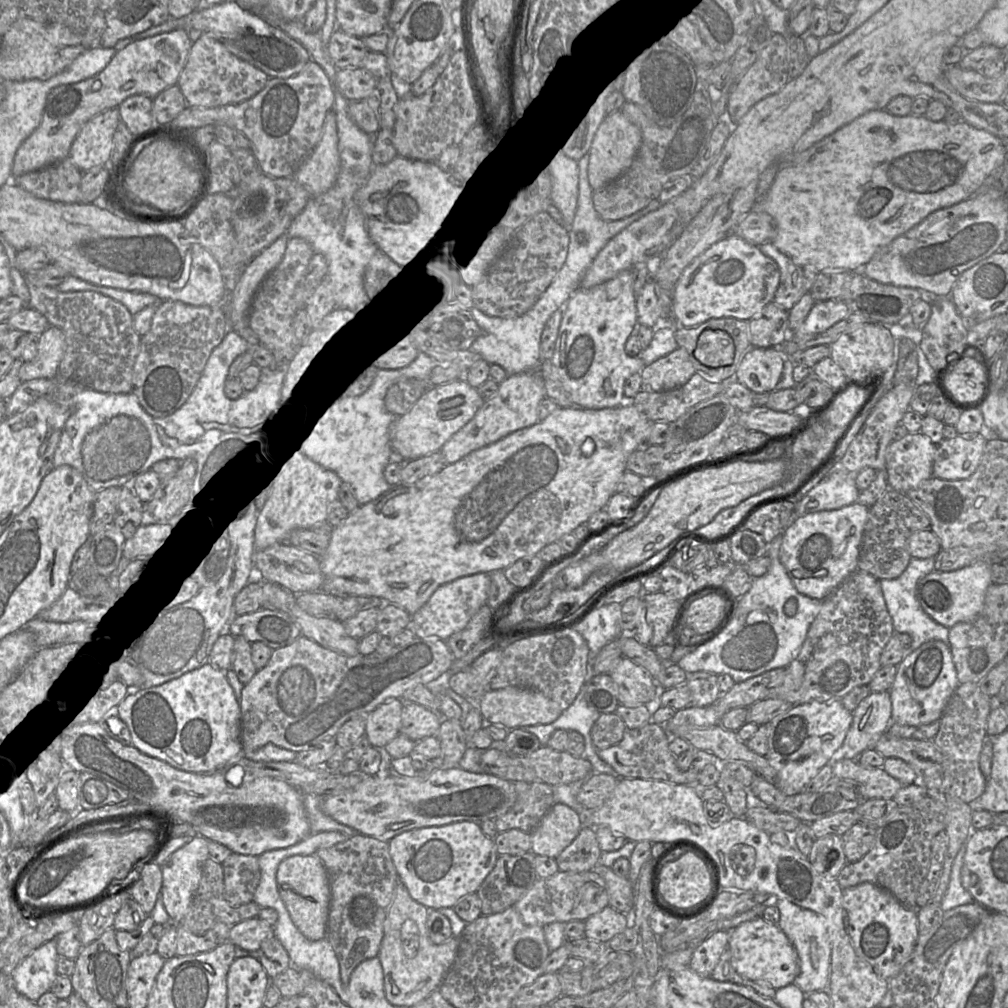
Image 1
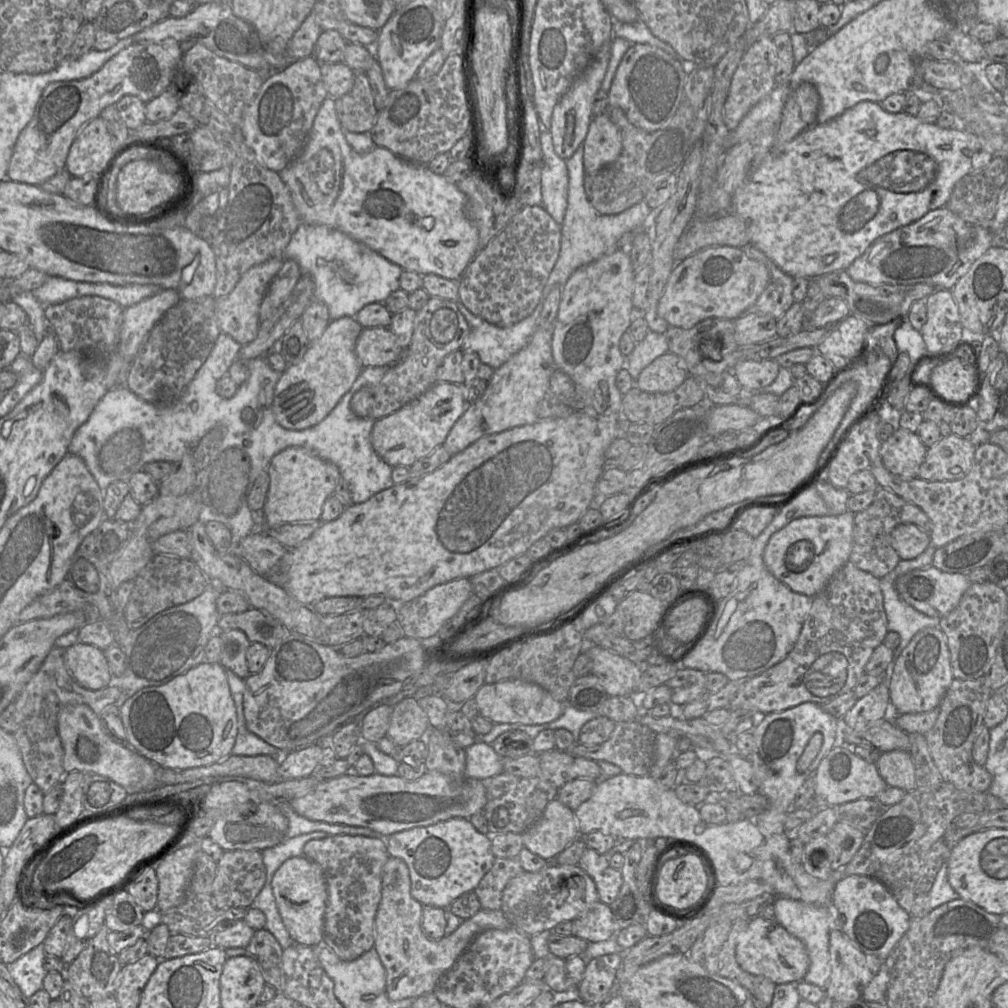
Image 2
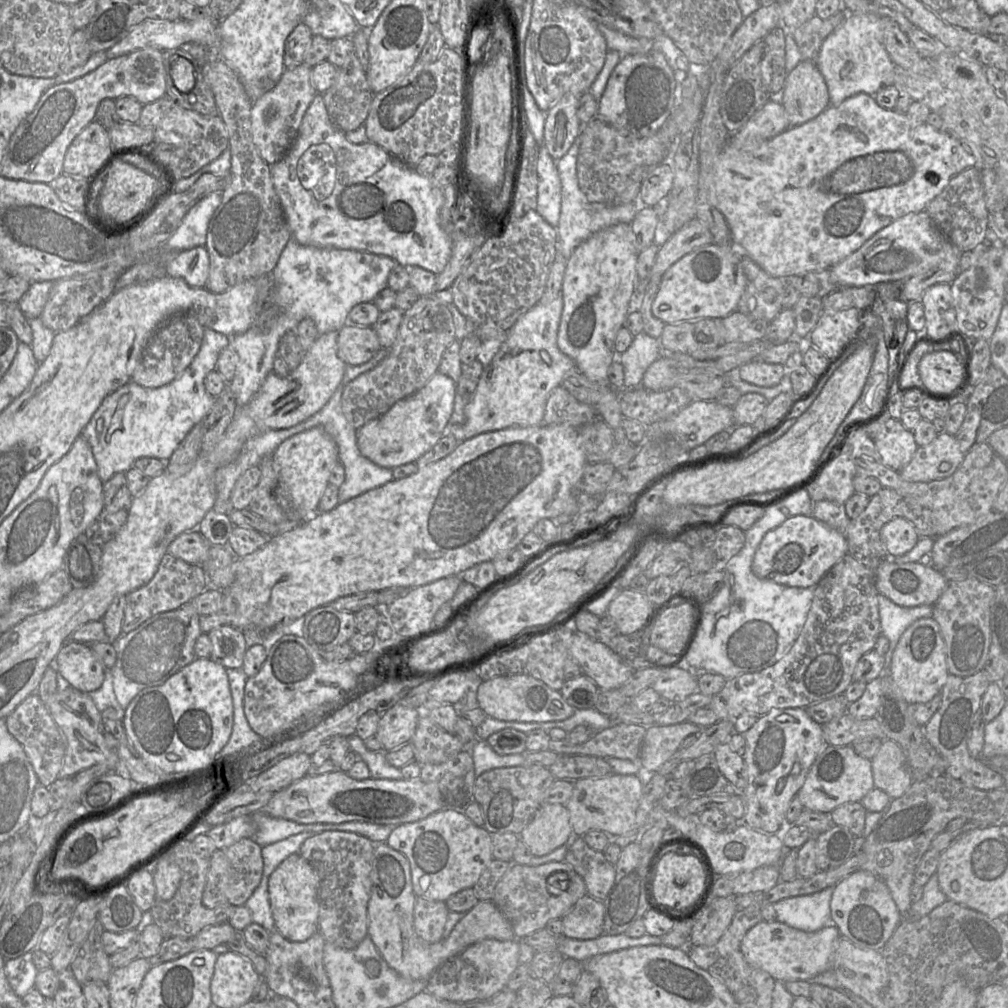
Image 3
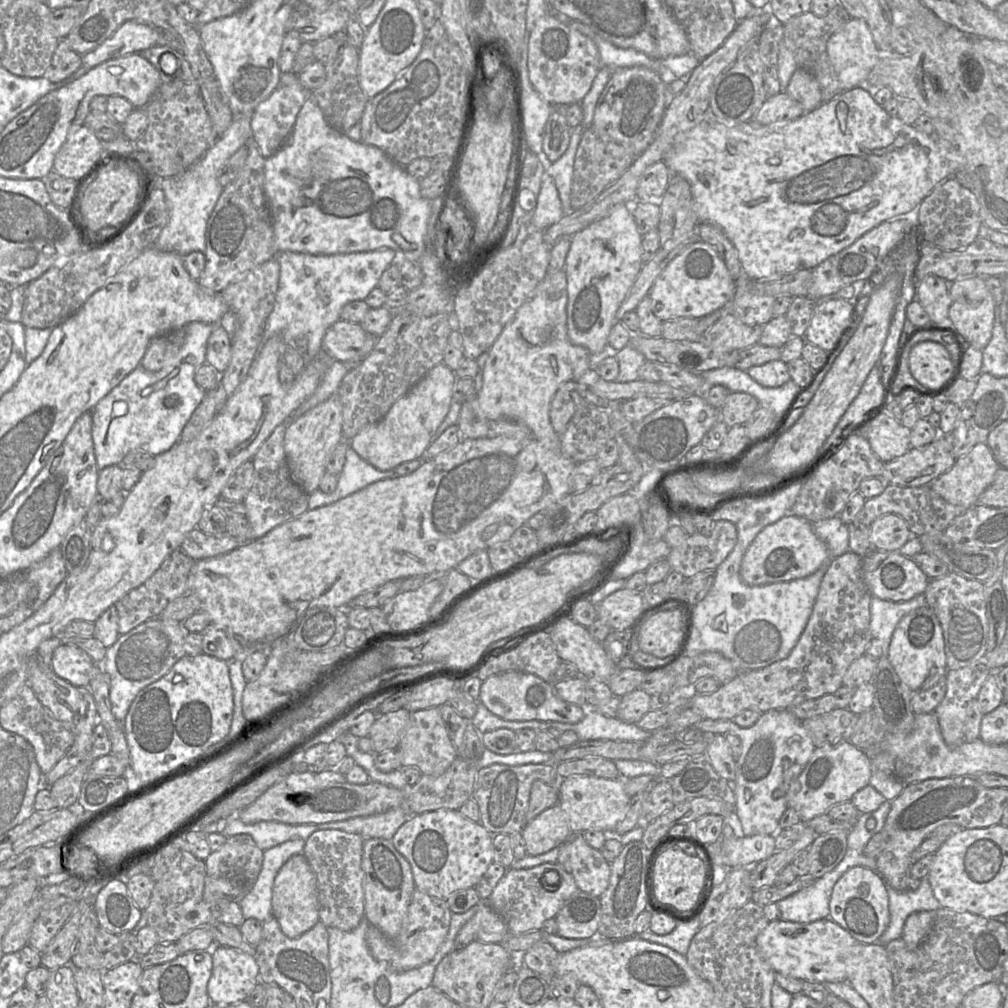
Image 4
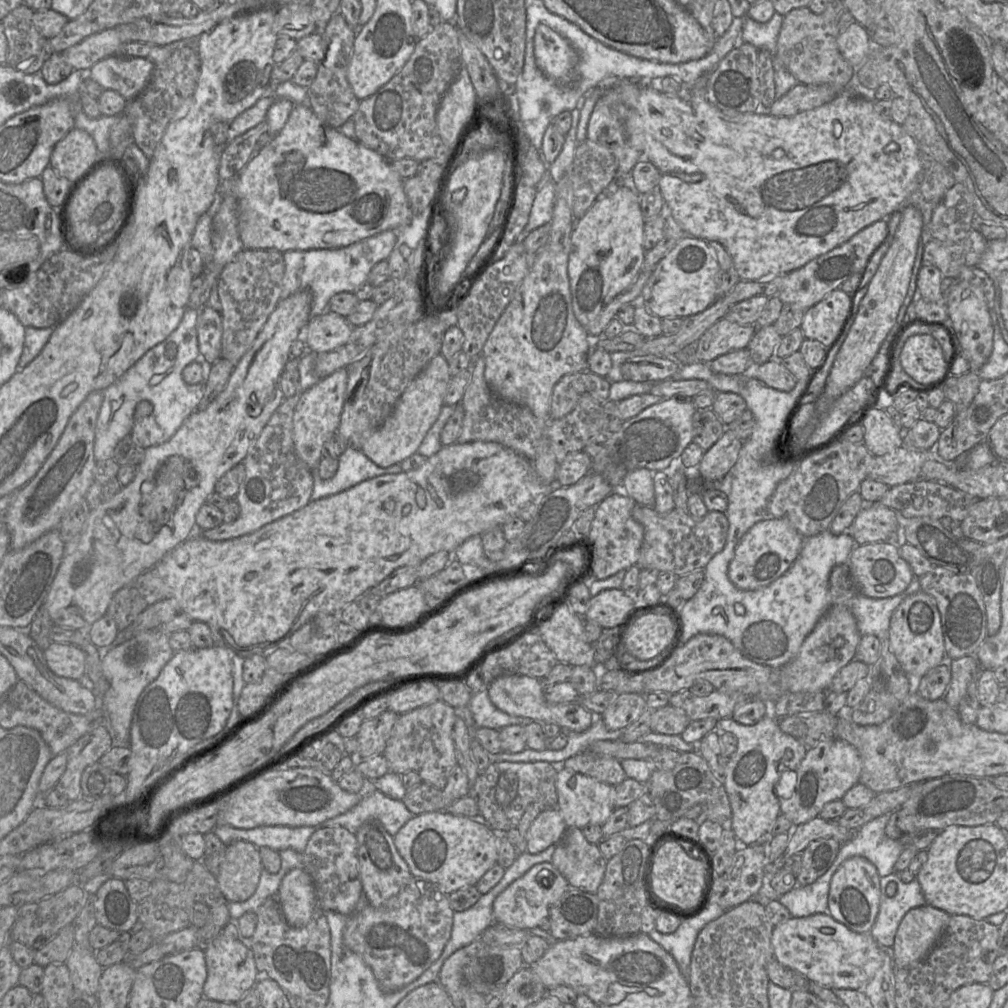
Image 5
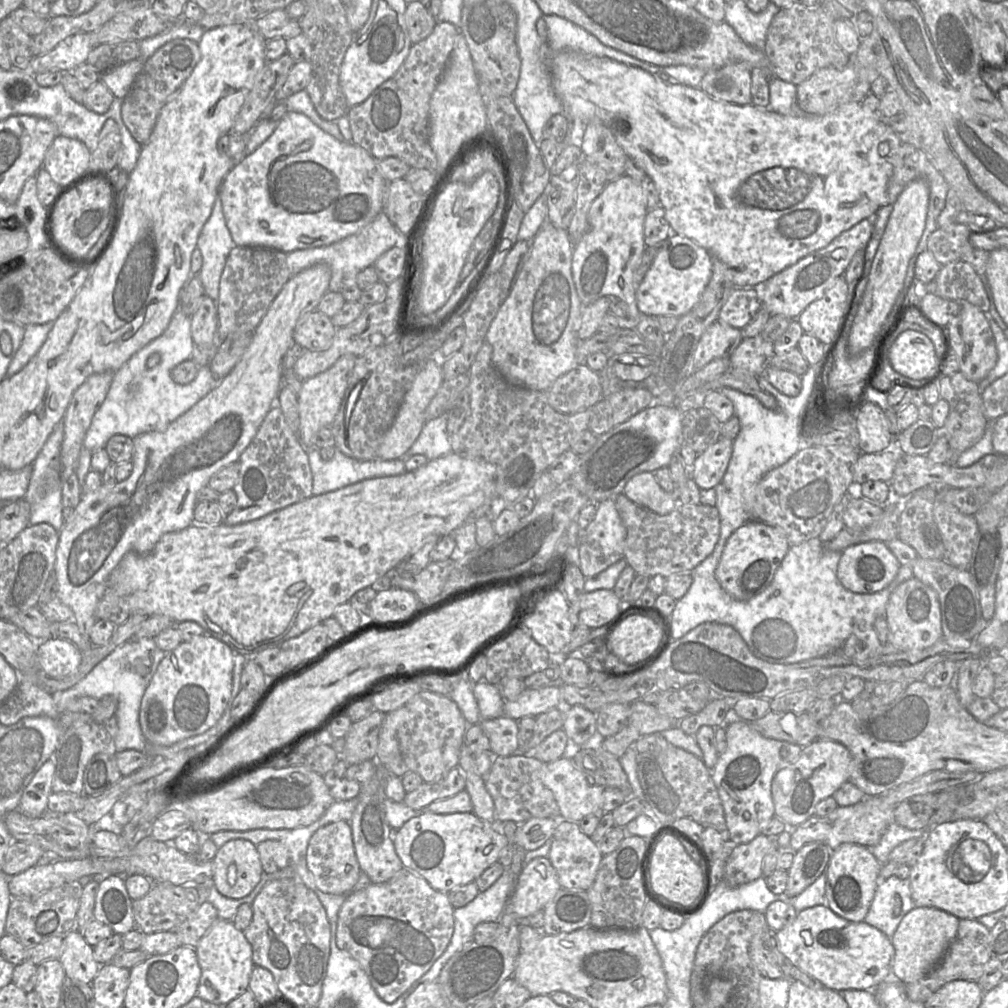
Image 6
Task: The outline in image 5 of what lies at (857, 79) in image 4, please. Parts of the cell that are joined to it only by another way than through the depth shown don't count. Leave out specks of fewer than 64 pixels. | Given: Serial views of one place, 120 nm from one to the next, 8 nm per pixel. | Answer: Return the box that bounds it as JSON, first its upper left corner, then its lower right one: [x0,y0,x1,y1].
[837,21,870,67]

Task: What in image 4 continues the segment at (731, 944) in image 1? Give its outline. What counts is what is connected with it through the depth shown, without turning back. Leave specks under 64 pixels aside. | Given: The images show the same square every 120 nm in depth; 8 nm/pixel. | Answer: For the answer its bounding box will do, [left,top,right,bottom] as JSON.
[756,918,857,984]

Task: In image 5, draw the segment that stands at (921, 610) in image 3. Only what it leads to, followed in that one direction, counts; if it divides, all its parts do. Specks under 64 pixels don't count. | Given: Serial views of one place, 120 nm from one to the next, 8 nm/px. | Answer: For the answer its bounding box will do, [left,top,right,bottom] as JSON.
[850,575,920,640]

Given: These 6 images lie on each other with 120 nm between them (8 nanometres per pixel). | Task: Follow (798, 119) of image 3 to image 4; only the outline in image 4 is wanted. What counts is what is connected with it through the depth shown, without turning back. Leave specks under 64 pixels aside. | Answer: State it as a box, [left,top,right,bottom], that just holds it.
[785,68,823,113]

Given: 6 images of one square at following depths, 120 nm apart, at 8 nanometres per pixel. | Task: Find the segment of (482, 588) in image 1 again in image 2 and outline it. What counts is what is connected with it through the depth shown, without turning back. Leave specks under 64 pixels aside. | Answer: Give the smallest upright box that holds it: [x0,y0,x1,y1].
[397,578,473,642]

